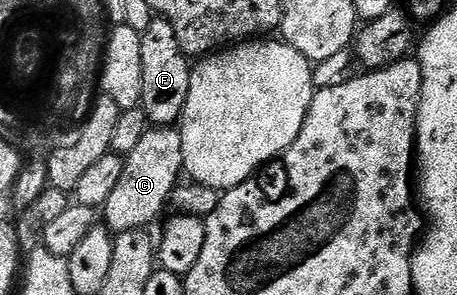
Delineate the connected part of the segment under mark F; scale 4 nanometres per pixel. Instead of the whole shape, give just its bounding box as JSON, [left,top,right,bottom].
[141,18,193,126]

